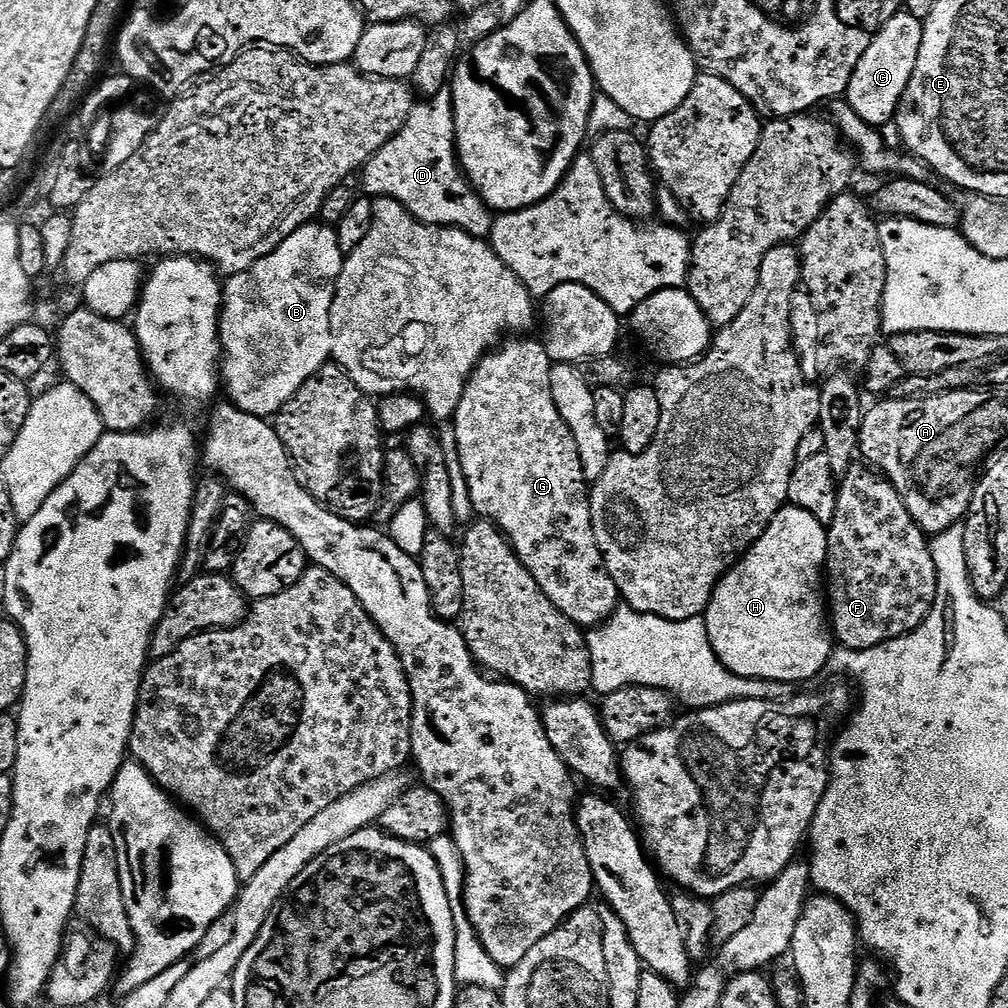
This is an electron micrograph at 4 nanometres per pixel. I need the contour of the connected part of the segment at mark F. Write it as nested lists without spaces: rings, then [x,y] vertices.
[[[853,462],[839,481],[834,518],[826,531],[826,604],[830,609],[831,631],[843,647],[870,650],[910,634],[928,617],[938,590],[930,540],[912,521],[910,510],[906,510],[898,490],[889,480],[863,463]]]

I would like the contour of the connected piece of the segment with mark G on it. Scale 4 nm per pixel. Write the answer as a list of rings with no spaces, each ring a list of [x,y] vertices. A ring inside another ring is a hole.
[[[528,338],[509,339],[507,342],[501,343],[495,350],[489,352],[480,361],[475,371],[472,372],[472,377],[464,388],[464,393],[454,417],[462,470],[465,471],[466,484],[469,487],[470,498],[473,500],[475,515],[492,521],[507,536],[508,542],[516,552],[517,558],[526,566],[526,570],[530,570],[534,582],[538,582],[538,586],[546,594],[546,598],[550,598],[550,602],[554,602],[554,606],[562,615],[580,625],[581,629],[591,630],[599,628],[601,624],[607,622],[615,614],[622,597],[614,586],[614,578],[610,578],[610,574],[606,570],[604,559],[598,550],[598,542],[594,538],[590,502],[588,501],[590,484],[589,481],[584,479],[584,471],[582,470],[580,455],[578,454],[578,446],[574,442],[574,434],[570,434],[570,430],[566,426],[558,406],[554,406],[554,394],[550,386],[550,370],[553,362],[547,356],[544,345],[539,339],[538,341],[524,339]]]

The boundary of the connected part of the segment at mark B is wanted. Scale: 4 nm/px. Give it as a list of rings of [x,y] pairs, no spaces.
[[[323,222],[304,224],[296,233],[290,234],[284,242],[276,244],[273,249],[273,252],[265,251],[260,259],[255,260],[246,270],[227,277],[226,283],[222,288],[222,303],[220,305],[220,351],[222,353],[220,375],[222,377],[223,391],[225,393],[228,391],[227,399],[231,401],[231,403],[243,411],[263,418],[272,418],[275,417],[277,412],[281,412],[286,406],[286,402],[290,402],[296,397],[301,386],[304,385],[306,381],[313,379],[313,377],[327,365],[324,363],[330,360],[332,356],[330,310],[332,309],[334,298],[336,297],[336,283],[342,274],[342,266],[344,265],[346,255],[340,248],[335,227]]]

